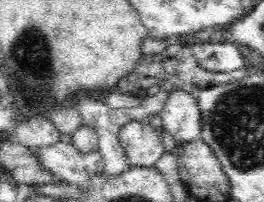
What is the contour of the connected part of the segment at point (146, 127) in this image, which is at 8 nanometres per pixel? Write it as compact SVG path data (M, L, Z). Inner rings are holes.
M128 121L119 132L130 167L154 167L167 152L166 141L149 121Z

